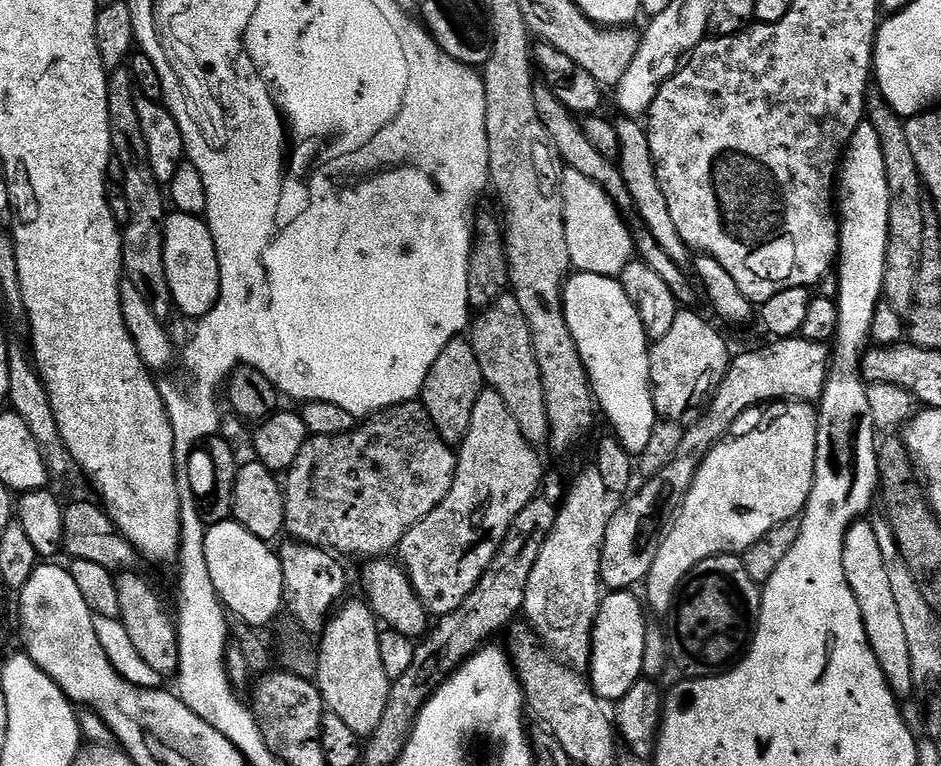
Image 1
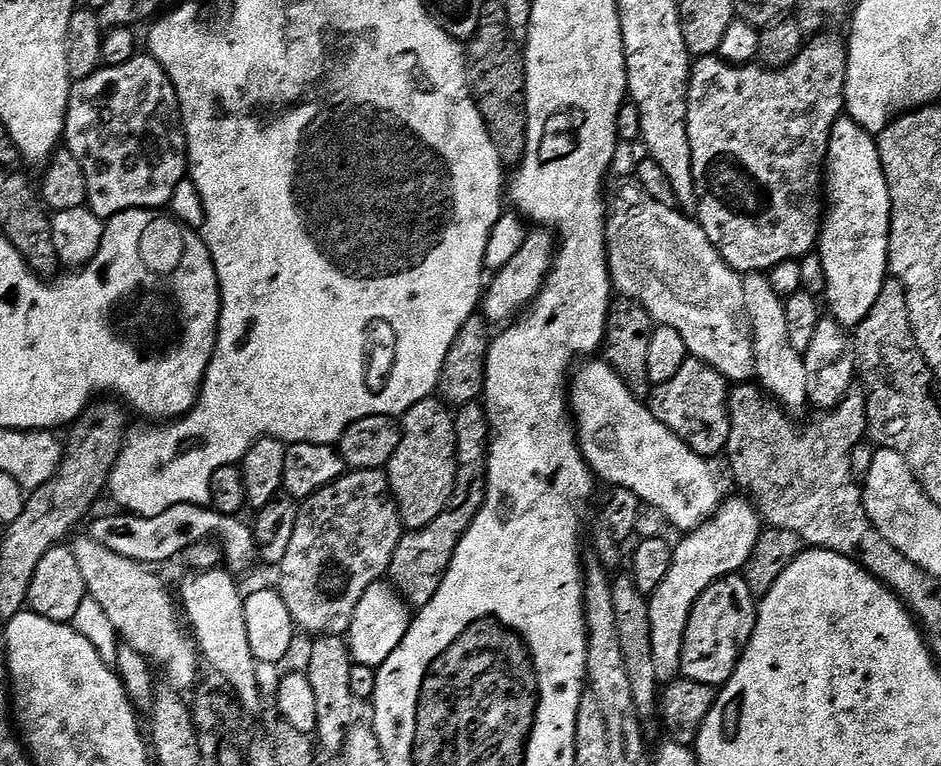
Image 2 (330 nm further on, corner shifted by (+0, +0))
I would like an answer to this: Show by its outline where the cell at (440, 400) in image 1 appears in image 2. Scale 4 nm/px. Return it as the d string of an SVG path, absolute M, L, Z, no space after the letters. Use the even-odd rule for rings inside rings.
M429 398L410 406L399 425L398 450L394 450L394 458L390 458L386 469L390 490L400 511L401 525L408 530L425 528L446 510L454 494L460 469L456 463L456 418L443 400Z

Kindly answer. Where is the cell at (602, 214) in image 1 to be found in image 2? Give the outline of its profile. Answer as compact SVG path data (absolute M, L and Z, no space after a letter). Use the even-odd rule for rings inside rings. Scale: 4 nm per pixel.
M635 182L622 185L613 196L611 193L606 204L606 219L608 221L608 229L606 230L606 238L608 239L608 273L612 275L613 289L620 296L629 296L631 300L636 300L642 306L646 306L646 310L652 315L652 319L657 325L665 324L674 330L678 330L678 334L682 334L682 342L686 342L689 357L714 366L714 370L721 372L725 380L729 382L751 381L756 375L756 354L754 352L754 342L752 341L752 327L746 314L746 293L742 290L744 278L741 273L735 272L721 258L718 250L710 242L710 238L706 238L706 234L700 229L699 223L695 219L685 216L683 212L673 206L662 206L662 202L650 198L650 194L646 194L644 189Z

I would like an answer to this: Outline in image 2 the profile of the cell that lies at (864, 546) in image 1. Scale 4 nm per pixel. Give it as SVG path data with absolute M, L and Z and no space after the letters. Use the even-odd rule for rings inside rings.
M745 272L742 290L746 293L746 314L752 327L752 341L756 354L756 375L759 387L763 388L781 408L797 414L809 407L806 390L806 366L801 352L794 350L786 326L785 297L774 290L770 278L763 272Z

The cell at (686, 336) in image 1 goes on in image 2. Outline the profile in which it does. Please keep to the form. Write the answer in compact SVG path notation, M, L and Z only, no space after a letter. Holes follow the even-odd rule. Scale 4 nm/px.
M690 358L684 363L682 370L678 370L678 374L674 374L674 378L670 378L670 382L662 382L653 387L650 407L654 418L658 418L658 422L662 422L662 426L666 426L674 435L687 442L699 456L713 458L712 456L718 455L719 452L721 455L728 447L728 439L730 438L729 395L729 381L725 380L721 372L714 370L714 366L710 366L706 362Z

